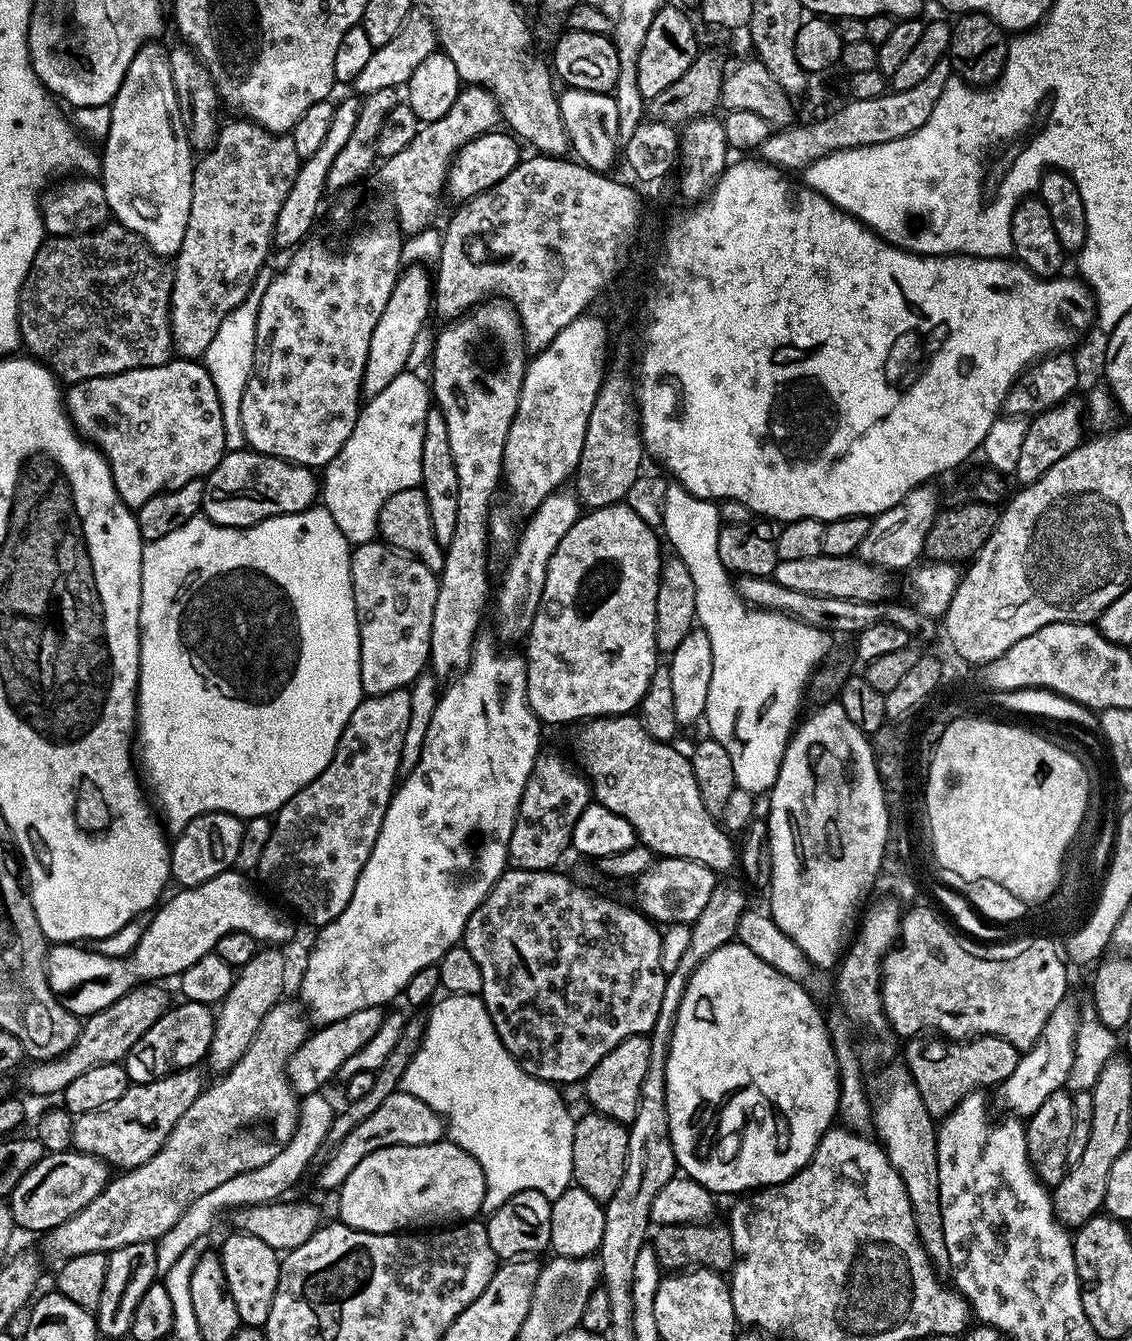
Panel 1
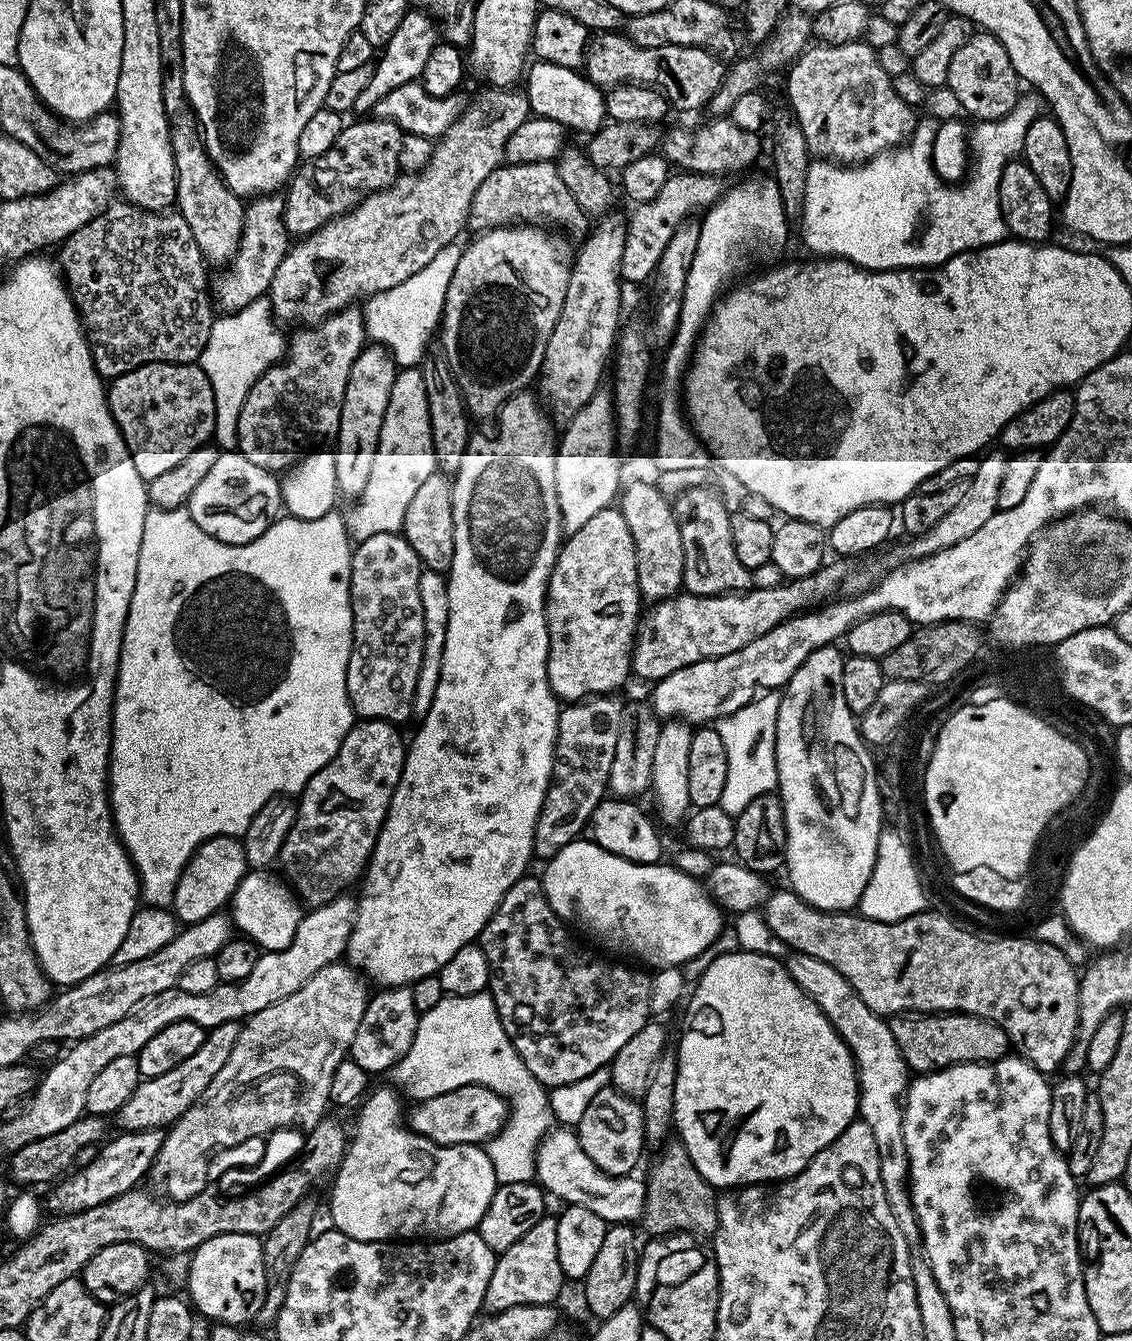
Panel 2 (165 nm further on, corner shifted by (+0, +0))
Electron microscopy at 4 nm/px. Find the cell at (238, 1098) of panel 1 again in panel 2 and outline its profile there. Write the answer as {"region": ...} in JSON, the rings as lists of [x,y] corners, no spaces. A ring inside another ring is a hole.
{"region":[[[347,962],[327,964],[322,966],[322,970],[318,970],[318,974],[314,974],[310,978],[310,982],[306,982],[306,986],[294,990],[294,994],[290,994],[290,998],[282,998],[282,1002],[274,1002],[274,1006],[266,1006],[266,1010],[249,1016],[247,1020],[243,1021],[238,1034],[238,1042],[234,1042],[234,1050],[230,1050],[230,1058],[226,1058],[226,1066],[222,1066],[222,1070],[218,1070],[218,1074],[214,1074],[214,1082],[210,1082],[210,1086],[206,1086],[206,1090],[198,1098],[198,1102],[194,1102],[194,1106],[190,1106],[190,1110],[186,1110],[186,1114],[179,1116],[176,1119],[176,1123],[165,1131],[165,1141],[162,1142],[156,1161],[152,1164],[150,1180],[160,1184],[161,1190],[168,1195],[165,1197],[169,1201],[175,1202],[194,1198],[196,1194],[207,1187],[210,1183],[208,1155],[215,1148],[236,1148],[239,1144],[244,1144],[247,1140],[254,1139],[255,1136],[264,1138],[269,1133],[278,1131],[280,1128],[309,1130],[318,1125],[318,1122],[329,1111],[327,1108],[330,1108],[330,1082],[334,1078],[334,1070],[338,1070],[338,1062],[342,1062],[349,1055],[354,1042],[354,1034],[358,1030],[358,1022],[362,1022],[362,1014],[366,1010],[370,999],[370,991],[368,992],[367,987],[369,988],[369,985],[366,983],[365,977],[357,972],[351,964]]]}

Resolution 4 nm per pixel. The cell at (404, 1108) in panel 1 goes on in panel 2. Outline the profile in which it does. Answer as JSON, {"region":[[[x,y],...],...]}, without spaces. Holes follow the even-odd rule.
{"region":[[[477,1084],[458,1086],[458,1090],[417,1100],[411,1107],[406,1112],[407,1127],[435,1144],[483,1145],[504,1129],[510,1111],[507,1100],[494,1094],[494,1090]]]}

